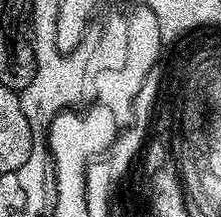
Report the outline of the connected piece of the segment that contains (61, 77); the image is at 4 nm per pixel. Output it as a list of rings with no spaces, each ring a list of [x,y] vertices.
[[[39,35],[34,38],[34,46],[37,54],[37,67],[35,77],[31,83],[20,92],[20,108],[24,110],[24,117],[27,118],[27,123],[30,125],[31,130],[31,151],[48,150],[49,127],[54,117],[63,110],[70,110],[78,106],[79,102],[86,89],[87,93],[87,80],[86,80],[86,67],[88,60],[86,56],[82,56],[82,52],[76,51],[71,54],[64,55],[55,46],[55,39],[49,35]]]

